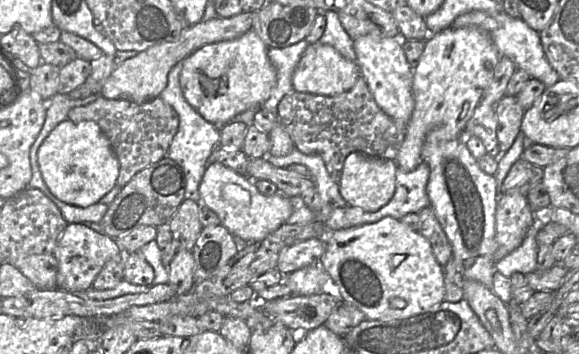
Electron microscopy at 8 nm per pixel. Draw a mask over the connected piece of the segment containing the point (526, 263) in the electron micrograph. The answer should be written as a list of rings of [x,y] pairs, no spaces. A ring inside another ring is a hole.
[[[534,223],[527,232],[522,244],[514,251],[495,263],[495,269],[505,277],[515,272],[528,274],[537,270],[539,245],[536,235],[539,226]]]

